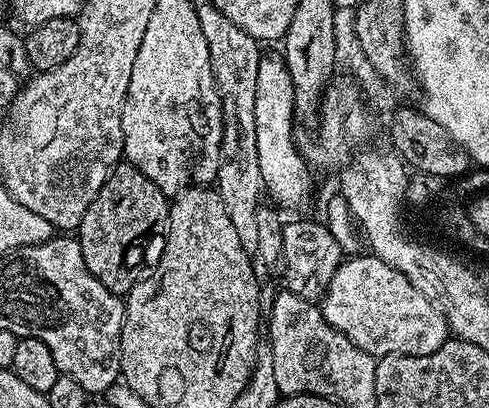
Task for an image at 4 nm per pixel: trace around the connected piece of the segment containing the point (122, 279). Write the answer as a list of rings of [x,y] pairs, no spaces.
[[[127,161],[117,163],[98,197],[94,197],[90,209],[86,209],[86,217],[82,217],[78,228],[86,269],[90,269],[90,273],[94,273],[94,277],[98,277],[98,281],[115,295],[127,296],[142,278],[140,266],[144,263],[144,250],[167,224],[169,206],[169,196],[164,195],[146,173]]]

